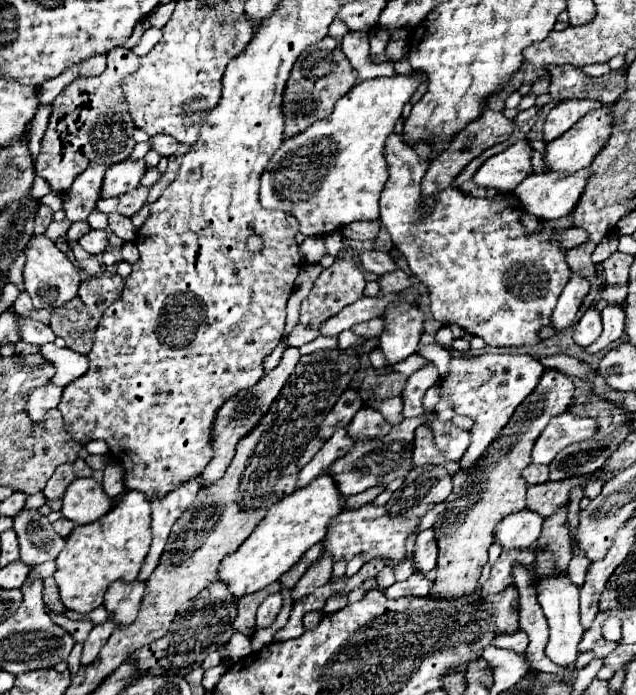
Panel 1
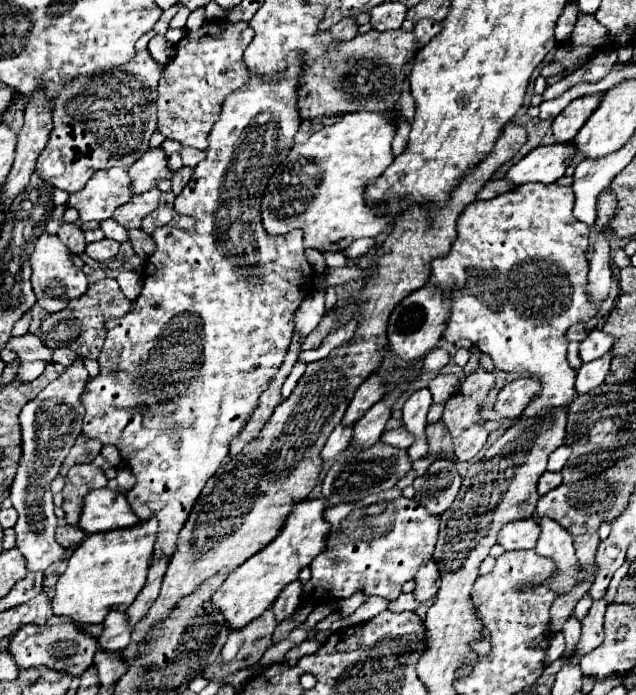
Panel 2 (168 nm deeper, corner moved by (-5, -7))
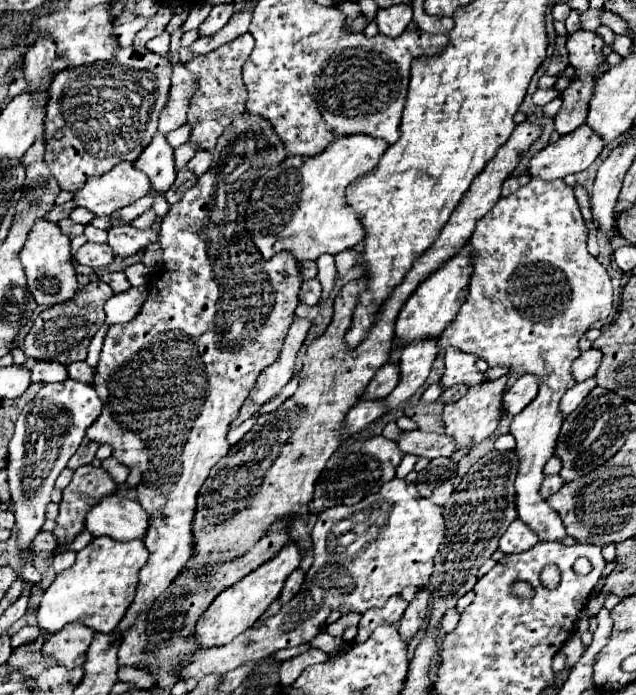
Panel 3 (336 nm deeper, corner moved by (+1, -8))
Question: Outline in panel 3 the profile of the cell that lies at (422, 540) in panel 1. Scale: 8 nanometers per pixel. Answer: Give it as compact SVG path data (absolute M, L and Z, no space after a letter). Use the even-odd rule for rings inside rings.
M426 588L418 590L418 596L408 604L402 620L396 624L398 632L400 632L400 638L408 644L416 634L418 630L422 628L426 616L428 616L428 596L430 592Z

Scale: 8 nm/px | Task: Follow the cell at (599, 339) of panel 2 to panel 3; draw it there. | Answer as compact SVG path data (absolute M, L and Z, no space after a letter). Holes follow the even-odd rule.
M590 348L590 350L582 352L582 356L572 364L572 378L576 382L584 382L584 380L592 378L596 374L596 368L600 366L600 360L602 360L600 350Z

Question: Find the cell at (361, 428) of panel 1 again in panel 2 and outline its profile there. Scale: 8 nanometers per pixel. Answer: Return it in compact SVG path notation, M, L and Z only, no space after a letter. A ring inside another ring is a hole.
M398 427L398 429L392 429L392 431L384 431L382 437L380 437L382 443L388 443L392 447L402 447L402 449L408 449L414 441L414 437L406 431L406 427Z

